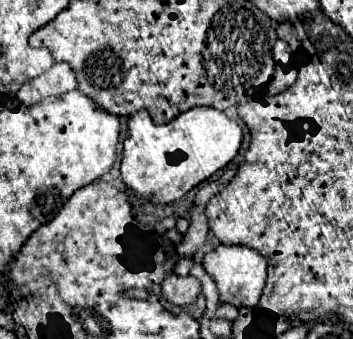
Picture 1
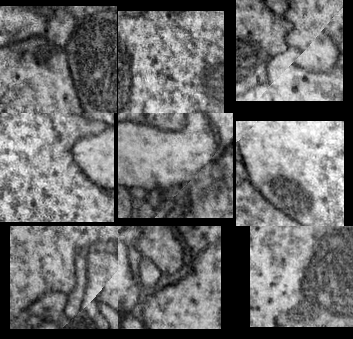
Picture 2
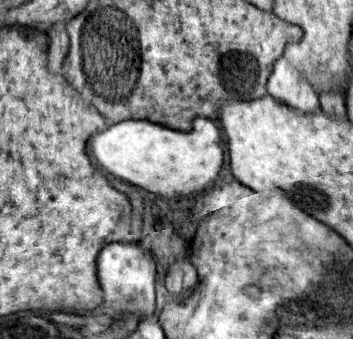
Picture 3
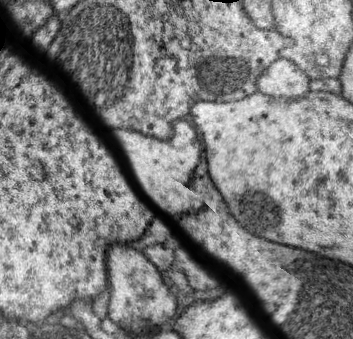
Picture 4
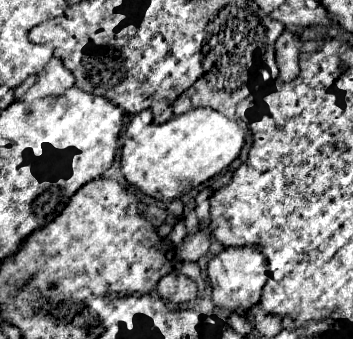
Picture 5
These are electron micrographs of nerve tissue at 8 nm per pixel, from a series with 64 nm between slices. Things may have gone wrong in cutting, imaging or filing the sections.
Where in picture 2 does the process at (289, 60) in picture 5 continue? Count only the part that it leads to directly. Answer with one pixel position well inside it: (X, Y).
(58, 30)

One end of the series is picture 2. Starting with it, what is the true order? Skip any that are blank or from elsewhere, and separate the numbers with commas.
2, 4, 3, 5, 1

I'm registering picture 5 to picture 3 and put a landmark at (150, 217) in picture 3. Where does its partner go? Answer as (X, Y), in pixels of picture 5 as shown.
(190, 220)

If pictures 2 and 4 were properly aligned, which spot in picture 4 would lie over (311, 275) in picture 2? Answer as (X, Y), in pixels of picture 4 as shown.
(294, 322)

